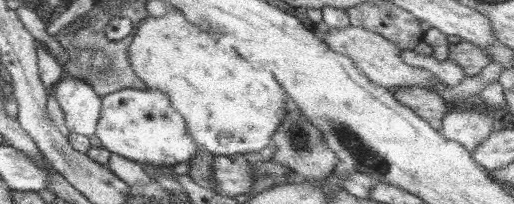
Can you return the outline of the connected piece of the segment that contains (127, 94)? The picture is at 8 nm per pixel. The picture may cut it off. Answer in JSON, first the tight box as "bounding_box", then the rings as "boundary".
{"bounding_box":[96,88,198,166],"boundary":[[[125,88],[101,97],[102,107],[96,136],[110,153],[140,163],[173,166],[189,162],[198,145],[188,133],[184,118],[160,90]]]}

